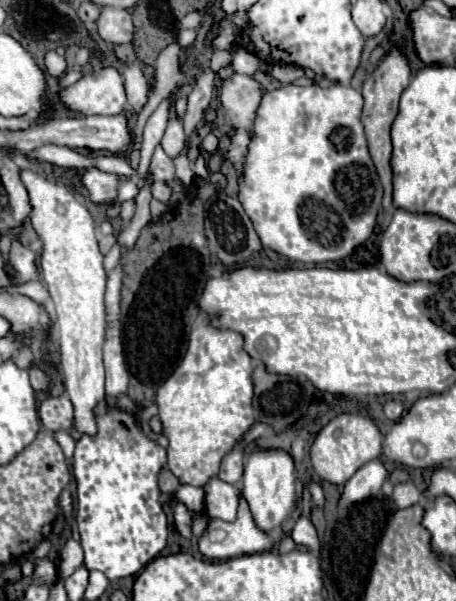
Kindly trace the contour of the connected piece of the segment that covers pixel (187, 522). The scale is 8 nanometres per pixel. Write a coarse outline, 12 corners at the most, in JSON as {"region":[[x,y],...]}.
{"region":[[182,502],[174,506],[174,522],[184,538],[192,538],[192,514]]}

